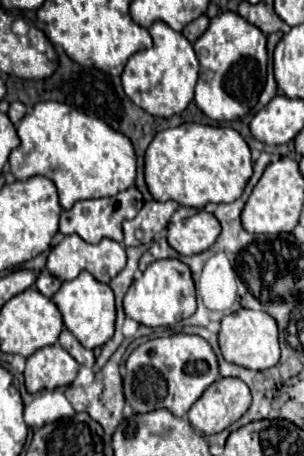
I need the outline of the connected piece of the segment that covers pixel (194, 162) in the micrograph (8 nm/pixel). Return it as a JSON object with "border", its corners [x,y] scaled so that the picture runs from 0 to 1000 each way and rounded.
{"border":[[[612,270],[513,292],[480,327],[474,388],[513,441],[579,441],[638,458],[664,458],[678,445],[763,445],[829,388],[822,327],[789,292],[757,279]]]}

